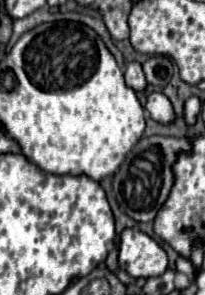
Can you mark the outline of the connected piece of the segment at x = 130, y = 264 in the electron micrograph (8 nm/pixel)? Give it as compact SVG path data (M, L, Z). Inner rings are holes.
M124 229L120 233L118 263L134 279L158 277L168 269L166 251L140 229Z

